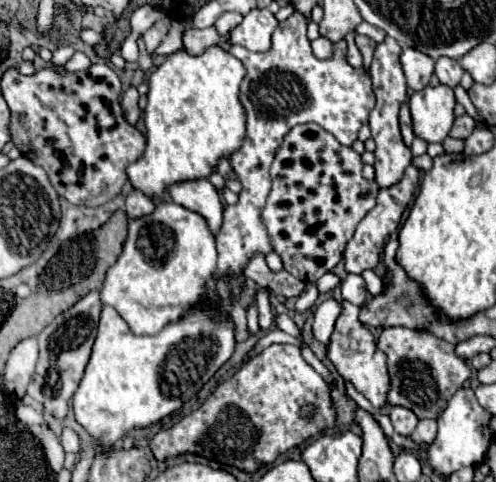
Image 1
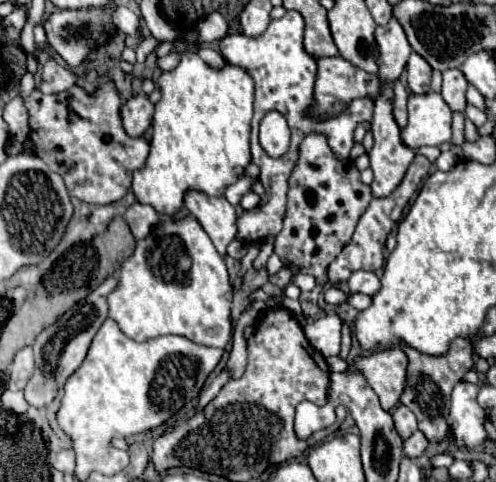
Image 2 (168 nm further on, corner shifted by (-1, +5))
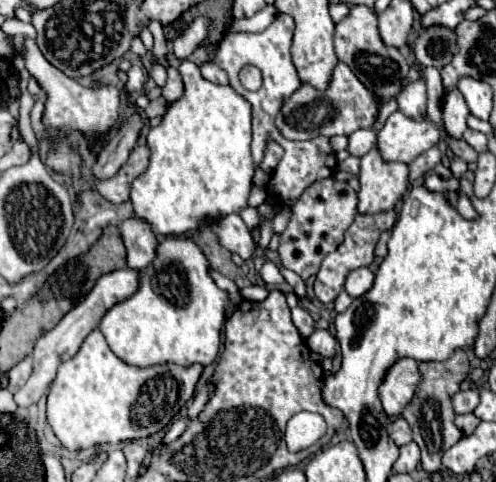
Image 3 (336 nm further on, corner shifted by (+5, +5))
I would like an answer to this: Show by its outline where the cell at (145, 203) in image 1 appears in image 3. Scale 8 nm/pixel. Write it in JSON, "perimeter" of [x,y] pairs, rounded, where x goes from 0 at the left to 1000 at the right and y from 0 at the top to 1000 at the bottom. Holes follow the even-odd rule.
{"perimeter":[[[256,452],[240,465],[252,515],[256,515],[256,548],[260,556],[296,552],[308,539],[317,494],[304,465],[288,452]]]}

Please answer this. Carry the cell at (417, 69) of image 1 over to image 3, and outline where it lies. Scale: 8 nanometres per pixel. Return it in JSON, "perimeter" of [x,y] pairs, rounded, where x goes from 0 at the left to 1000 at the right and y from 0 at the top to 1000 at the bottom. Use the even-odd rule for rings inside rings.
{"perimeter":[[[845,162],[837,170],[829,170],[800,203],[804,212],[804,228],[813,237],[825,237],[829,245],[849,245],[857,237],[857,220],[861,220],[861,203],[857,203],[857,170]]]}

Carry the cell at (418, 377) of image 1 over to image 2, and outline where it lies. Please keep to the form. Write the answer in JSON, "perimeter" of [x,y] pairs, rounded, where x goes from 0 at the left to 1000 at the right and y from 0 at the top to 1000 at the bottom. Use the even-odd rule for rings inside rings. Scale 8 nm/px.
{"perimeter":[[[921,701],[897,739],[861,739],[817,714],[808,714],[808,722],[825,743],[821,805],[808,822],[808,838],[817,838],[841,863],[845,892],[857,900],[865,921],[881,925],[893,913],[909,909],[909,888],[901,884],[901,859],[905,859],[905,842],[909,842],[905,822],[909,822],[909,809],[917,805],[917,797],[925,797],[933,788],[933,776],[954,763],[950,705]]]}

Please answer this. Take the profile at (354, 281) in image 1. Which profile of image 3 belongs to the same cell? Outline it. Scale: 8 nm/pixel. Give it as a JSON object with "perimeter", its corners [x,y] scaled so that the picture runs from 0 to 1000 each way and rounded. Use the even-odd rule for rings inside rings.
{"perimeter":[[[720,556],[700,573],[696,606],[708,618],[724,618],[752,593],[752,585],[756,585],[756,568],[744,556]]]}

